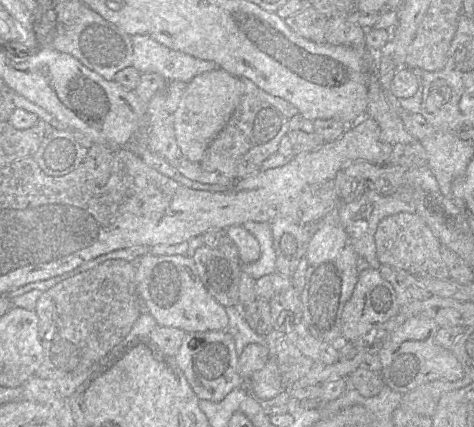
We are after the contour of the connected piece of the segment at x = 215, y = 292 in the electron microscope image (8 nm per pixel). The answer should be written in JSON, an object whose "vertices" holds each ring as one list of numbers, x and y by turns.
{"vertices":[[203,244,193,256,200,280,207,292,222,306,229,307,239,304,239,280,241,262,234,261,218,248,210,248]]}

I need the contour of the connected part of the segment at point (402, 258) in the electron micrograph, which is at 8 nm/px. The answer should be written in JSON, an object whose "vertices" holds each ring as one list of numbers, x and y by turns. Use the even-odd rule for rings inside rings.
{"vertices":[[402,212,383,218,377,226,374,239,377,259,382,265,405,270,414,276,450,279,441,256,441,242,416,213]]}

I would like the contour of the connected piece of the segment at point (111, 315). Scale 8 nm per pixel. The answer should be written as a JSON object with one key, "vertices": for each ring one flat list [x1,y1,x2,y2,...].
{"vertices":[[122,259,107,260,43,292,34,310,44,354,35,376,59,379,77,375,99,362,126,337,142,313,142,301,136,284,137,266]]}

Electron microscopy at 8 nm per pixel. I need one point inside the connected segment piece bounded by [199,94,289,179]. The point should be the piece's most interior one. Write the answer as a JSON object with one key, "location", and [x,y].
{"location":[253,133]}

